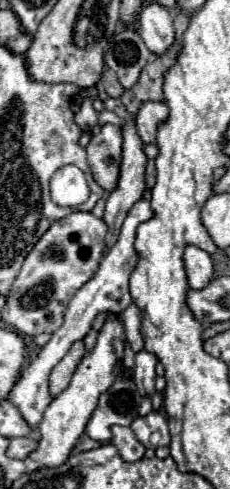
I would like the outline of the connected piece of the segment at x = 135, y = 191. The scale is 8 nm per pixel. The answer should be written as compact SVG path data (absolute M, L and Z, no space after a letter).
M130 117L124 123L124 145L122 145L122 167L120 167L120 181L116 191L112 191L106 199L106 211L104 211L104 221L108 225L108 237L106 237L106 251L116 243L116 237L120 233L120 227L128 215L128 211L134 207L134 203L142 197L146 189L146 163L148 157L144 153L144 141L140 141L140 135L136 133L136 117Z

